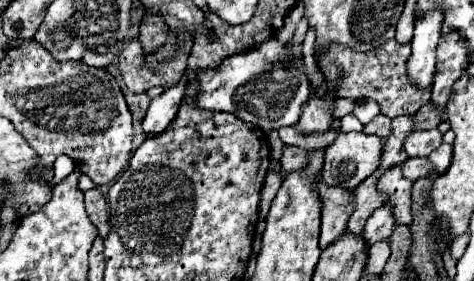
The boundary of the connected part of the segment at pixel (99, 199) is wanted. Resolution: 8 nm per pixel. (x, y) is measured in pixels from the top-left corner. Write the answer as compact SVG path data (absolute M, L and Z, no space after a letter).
M97 188L87 190L85 206L87 206L87 214L89 214L91 222L99 230L99 236L105 238L107 232L109 232L109 222L107 222L109 218L107 218L107 202L105 202L105 196Z

